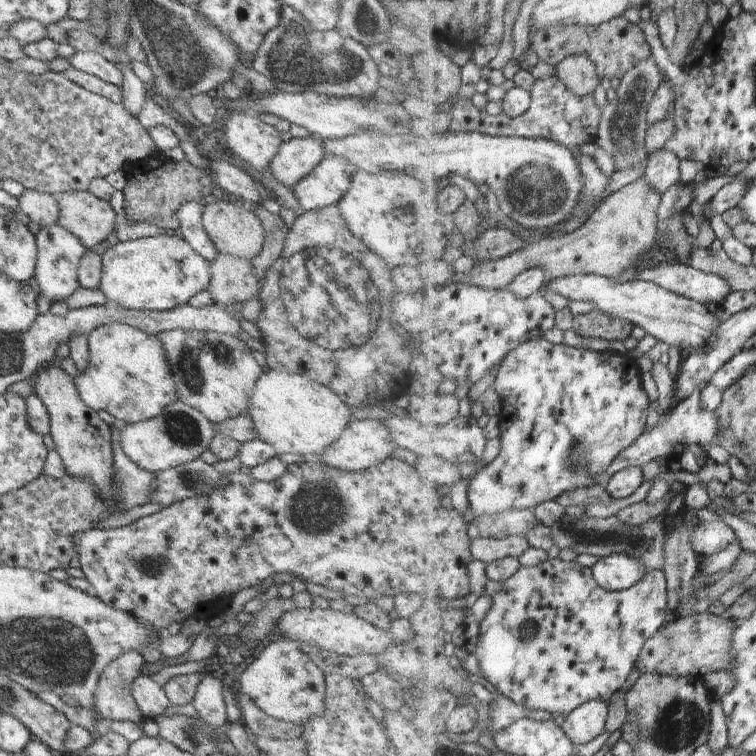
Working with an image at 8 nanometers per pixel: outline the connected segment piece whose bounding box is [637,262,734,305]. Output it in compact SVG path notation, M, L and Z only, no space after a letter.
M686 262L641 270L637 280L654 282L672 293L700 300L704 304L724 304L734 292L724 276L703 272Z

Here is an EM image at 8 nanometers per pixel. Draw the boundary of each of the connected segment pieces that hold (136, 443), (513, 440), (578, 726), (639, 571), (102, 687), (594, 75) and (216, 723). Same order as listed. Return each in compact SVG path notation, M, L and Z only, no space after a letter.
M180 400L172 402L162 414L136 423L120 424L120 448L138 468L156 473L199 459L216 432L214 425L198 410Z
M538 338L530 340L529 343L522 345L517 351L514 351L504 364L499 368L499 374L495 380L494 387L503 398L504 410L500 417L501 420L501 453L488 466L484 467L478 475L467 482L464 489L459 494L457 500L461 503L469 504L477 517L482 514L496 515L500 512L512 509L530 509L536 510L542 502L554 501L565 495L566 492L578 490L578 488L589 488L596 485L598 476L602 476L610 464L630 448L632 444L637 443L639 439L648 430L648 416L650 409L654 408L657 403L650 400L648 392L646 392L646 372L642 372L642 364L638 364L637 360L630 356L629 353L622 354L616 351L598 351L583 350L576 347L570 347L566 344L556 345L547 339Z
M592 700L567 716L563 728L574 744L588 744L606 732L608 707L604 700Z
M624 554L601 558L593 566L593 572L598 584L612 592L633 588L648 574L642 560Z
M136 650L110 660L94 690L94 710L101 717L112 721L131 721L139 726L146 722L132 698L132 684L141 675L144 662Z
M574 54L558 67L558 76L577 96L594 95L600 86L600 74L596 62L586 54Z
M203 676L195 698L191 703L197 710L200 719L214 728L222 727L228 721L226 706L223 700L223 682L212 676Z

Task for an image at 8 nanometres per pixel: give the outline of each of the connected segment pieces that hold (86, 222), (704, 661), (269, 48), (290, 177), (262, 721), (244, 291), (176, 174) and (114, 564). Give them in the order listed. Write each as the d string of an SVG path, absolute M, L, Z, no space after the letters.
M66 192L56 199L56 225L70 232L86 249L104 243L115 230L116 216L112 206L90 192Z
M710 612L694 614L690 617L673 618L643 649L639 660L642 675L658 674L658 672L672 674L674 672L674 666L672 666L674 650L678 652L678 662L676 662L678 674L684 674L684 677L704 677L710 672L718 672L718 670L731 672L734 662L736 662L736 652L734 652L736 628L737 623L733 620L710 614Z
M282 5L280 24L262 42L251 68L288 93L314 92L336 98L374 99L380 88L379 67L367 49L336 30L318 31L290 6Z
M315 136L307 138L292 138L289 142L281 142L276 156L269 165L270 174L278 184L292 189L302 178L305 178L325 158L322 139Z
M236 691L236 698L241 712L242 724L248 727L255 736L266 736L280 740L301 738L302 724L291 724L271 718L258 708L246 694L239 691Z
M219 253L209 263L209 271L210 283L206 290L218 305L232 307L259 295L260 285L249 259Z
M158 155L152 162L132 163L126 166L125 176L128 181L123 190L127 219L130 223L147 223L160 230L179 228L178 210L184 202L200 201L206 198L215 184L212 176L200 168L194 168L185 159L182 162Z
M403 454L386 458L378 465L362 471L344 472L338 468L330 468L307 459L306 462L288 465L286 471L271 482L258 481L251 474L224 473L214 489L206 496L194 496L174 502L171 506L162 507L159 512L136 520L133 524L116 528L114 530L86 530L74 534L74 550L78 555L81 569L85 578L92 585L91 592L98 596L110 608L126 612L134 616L134 620L150 626L154 632L167 629L173 622L182 623L196 612L197 606L210 606L210 602L222 602L226 598L233 598L238 592L261 585L266 578L273 578L276 574L294 574L297 580L321 584L328 589L336 591L342 596L352 595L374 601L383 596L394 597L396 594L410 593L420 596L426 603L440 603L446 609L465 596L470 595L470 576L468 568L473 558L472 541L468 536L468 524L463 514L458 514L458 502L454 507L454 514L444 508L440 496L440 486L428 483L420 478L411 459Z

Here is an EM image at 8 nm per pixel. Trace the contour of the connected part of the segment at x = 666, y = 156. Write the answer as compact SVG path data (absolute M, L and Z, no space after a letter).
M658 150L649 156L649 167L645 175L648 184L662 194L681 181L681 159L669 150Z

